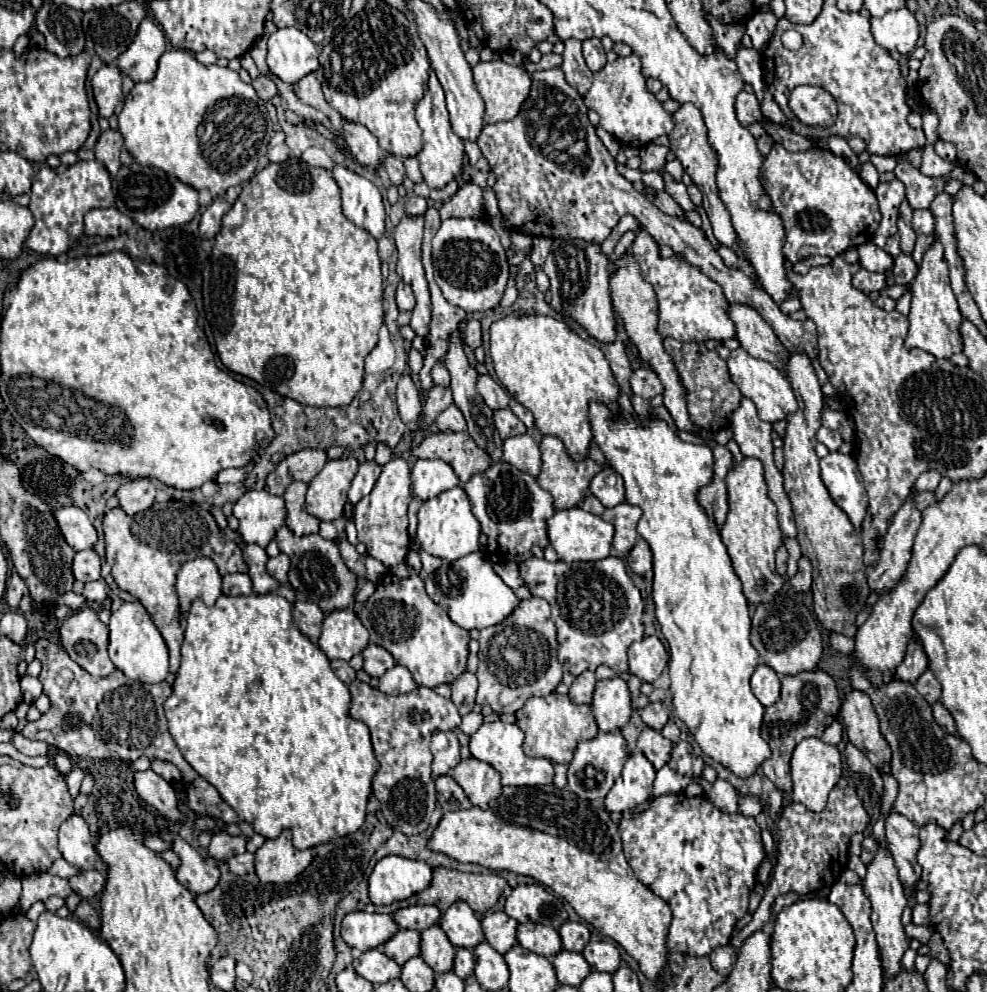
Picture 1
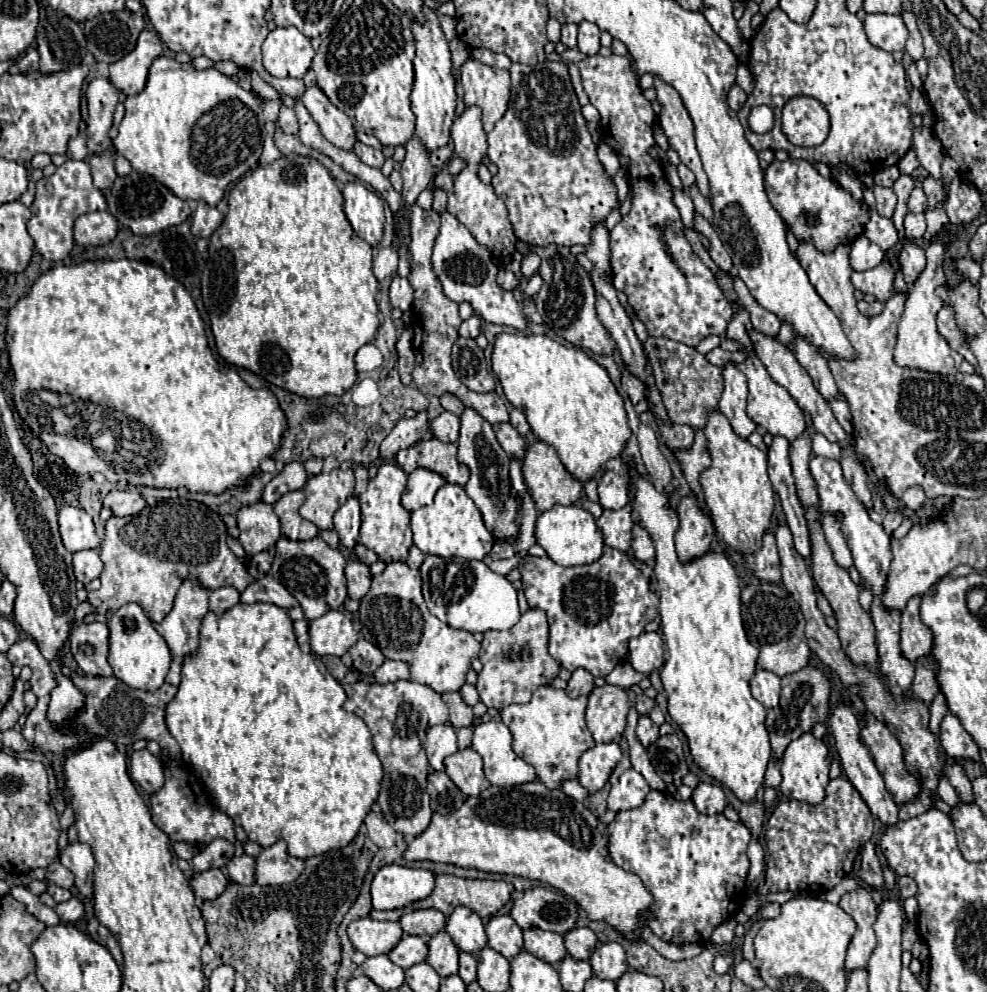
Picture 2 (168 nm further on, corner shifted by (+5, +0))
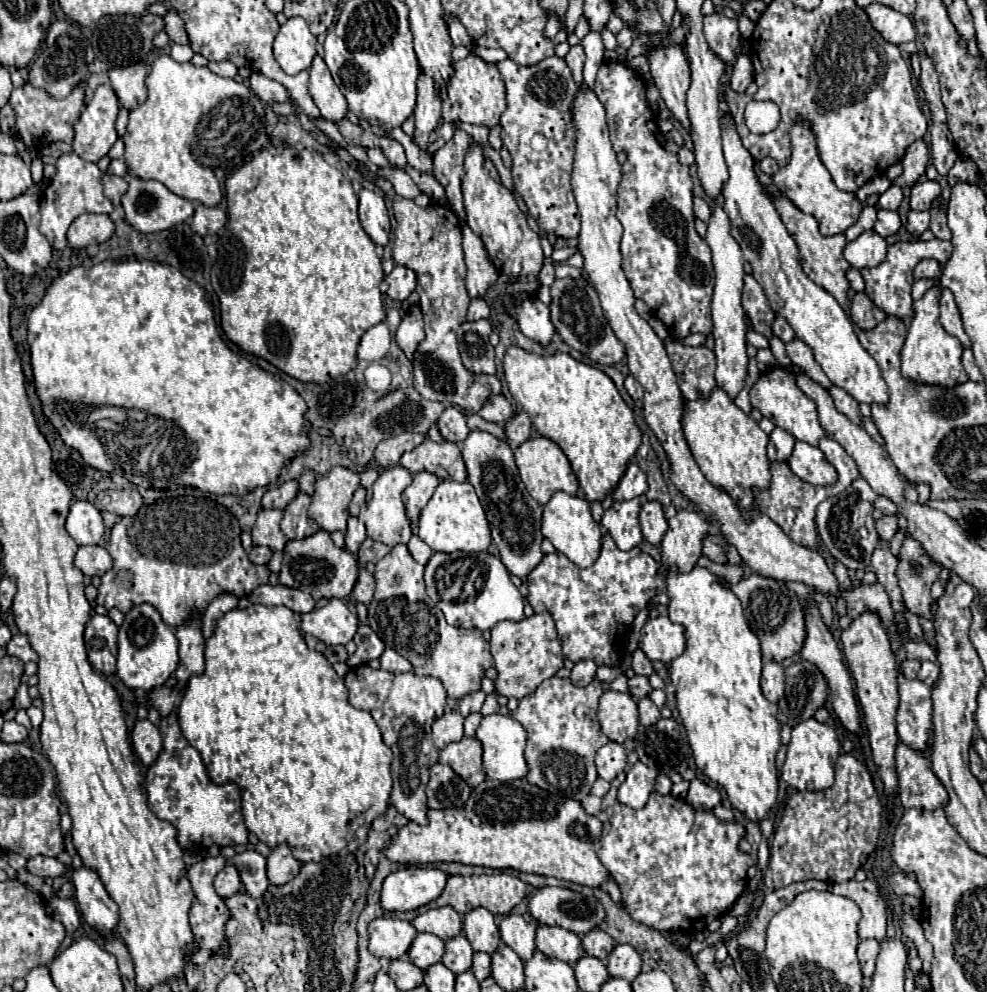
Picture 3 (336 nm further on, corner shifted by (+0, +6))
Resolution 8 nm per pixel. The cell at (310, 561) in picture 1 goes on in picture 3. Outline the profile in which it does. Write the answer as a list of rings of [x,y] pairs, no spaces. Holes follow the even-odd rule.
[[[318,531],[306,539],[300,541],[288,541],[284,547],[282,557],[282,569],[280,569],[280,583],[288,585],[292,589],[300,589],[310,593],[316,601],[318,599],[344,599],[352,593],[352,587],[358,577],[358,563],[356,555],[352,555],[346,549],[340,549],[332,543],[330,533]]]

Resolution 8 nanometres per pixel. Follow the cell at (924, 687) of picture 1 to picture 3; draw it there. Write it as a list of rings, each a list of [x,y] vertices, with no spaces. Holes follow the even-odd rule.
[[[924,661],[920,671],[918,671],[918,679],[924,681],[926,685],[930,685],[930,687],[936,683],[938,675],[940,675],[940,667],[936,663],[932,663],[932,661]]]

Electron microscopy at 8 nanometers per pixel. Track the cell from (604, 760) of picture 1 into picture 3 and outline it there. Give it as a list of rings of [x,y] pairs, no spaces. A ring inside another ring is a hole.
[[[606,743],[604,747],[600,747],[596,751],[596,769],[598,769],[598,777],[612,781],[620,771],[624,771],[626,767],[626,751],[620,743]]]

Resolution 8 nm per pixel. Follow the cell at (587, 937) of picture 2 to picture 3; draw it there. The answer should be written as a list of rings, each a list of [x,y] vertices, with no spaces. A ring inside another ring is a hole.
[[[594,927],[594,931],[588,931],[586,935],[582,935],[582,947],[588,955],[604,961],[610,955],[614,945],[612,945],[612,937],[606,931]]]

